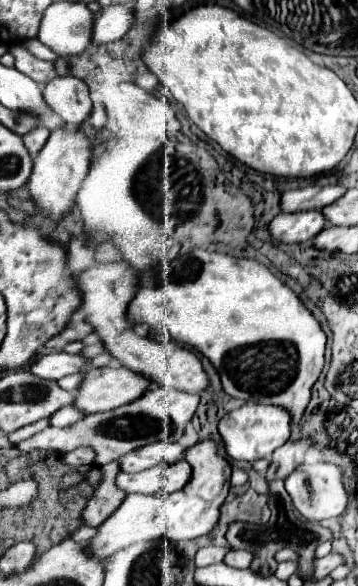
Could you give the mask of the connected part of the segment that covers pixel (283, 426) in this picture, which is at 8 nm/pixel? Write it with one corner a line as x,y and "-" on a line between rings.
243,404
241,408
225,414
219,420
219,436
223,440
225,452
231,460
255,462
259,458
271,458
273,450
283,446
289,440
289,414
277,406
261,404

